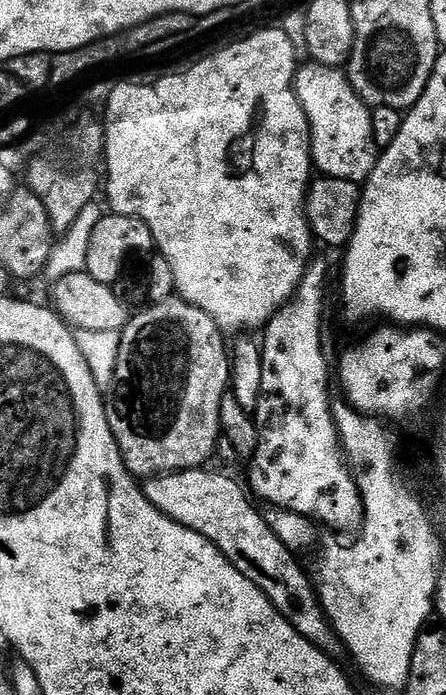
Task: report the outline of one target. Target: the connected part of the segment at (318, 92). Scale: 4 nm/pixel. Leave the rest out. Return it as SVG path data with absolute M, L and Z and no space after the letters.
M314 62L310 66L304 65L297 71L293 87L296 96L299 97L305 112L309 126L309 152L312 155L315 169L323 175L337 177L339 180L364 183L376 165L376 152L370 148L368 138L372 134L370 124L369 107L364 103L348 82L347 75L337 67L325 67Z

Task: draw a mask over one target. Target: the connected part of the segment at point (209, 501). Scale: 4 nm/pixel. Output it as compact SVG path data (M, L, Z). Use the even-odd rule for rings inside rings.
M203 466L151 477L147 481L149 484L143 485L144 496L174 522L205 536L243 576L250 578L250 582L266 594L266 598L270 598L302 638L329 654L340 652L341 641L324 614L313 581L308 581L307 574L296 561L299 559L279 541L265 514L255 508L257 505L250 499L245 485L220 472L207 470Z

